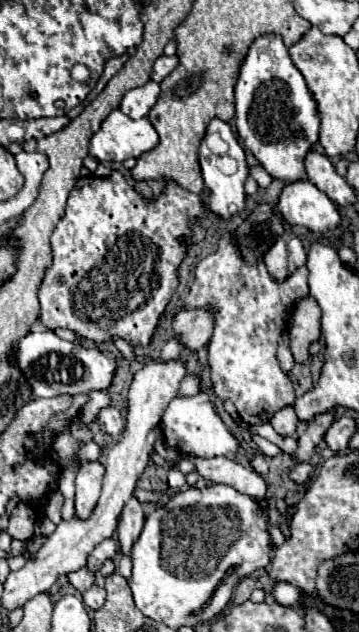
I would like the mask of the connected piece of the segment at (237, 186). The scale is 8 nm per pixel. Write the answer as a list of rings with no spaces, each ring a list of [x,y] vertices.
[[[213,118],[213,120],[209,122],[209,126],[215,126],[215,130],[221,134],[221,138],[229,144],[229,150],[227,150],[225,156],[235,162],[235,168],[231,170],[231,174],[227,174],[227,172],[223,172],[223,156],[213,154],[207,144],[201,144],[201,148],[199,148],[199,162],[201,162],[201,170],[203,170],[205,188],[211,190],[211,196],[207,198],[207,208],[209,208],[209,212],[219,214],[221,218],[227,220],[227,218],[231,218],[233,214],[241,212],[243,206],[245,206],[245,204],[243,204],[243,182],[245,182],[245,178],[249,176],[249,166],[247,166],[247,162],[245,162],[245,152],[243,152],[241,144],[239,144],[237,136],[233,134],[229,122],[223,122],[223,120],[219,120],[219,118]]]

